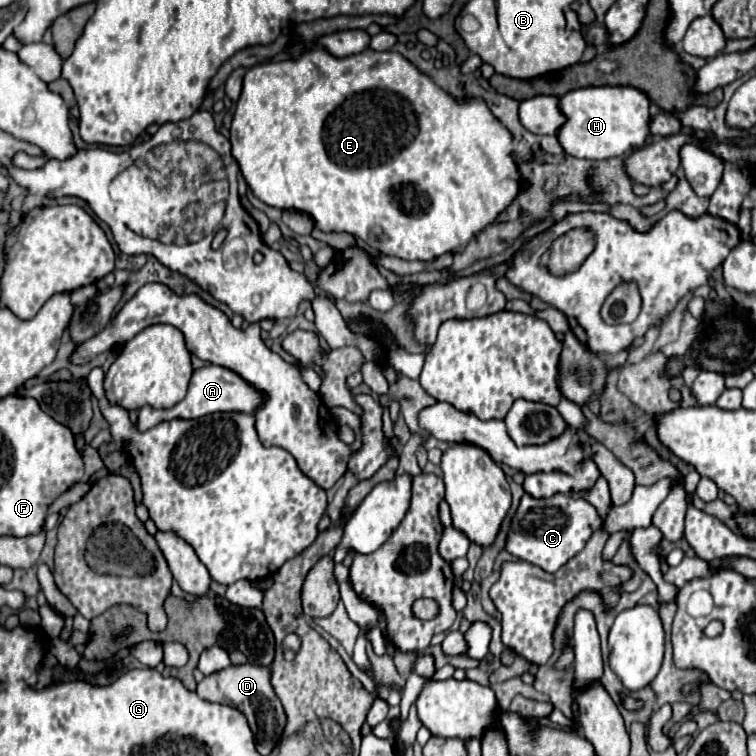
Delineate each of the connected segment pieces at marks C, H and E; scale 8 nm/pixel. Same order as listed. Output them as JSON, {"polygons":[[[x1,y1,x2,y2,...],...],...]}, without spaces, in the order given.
{"polygons":[[[524,494,508,530,506,550,512,556,536,564,546,572,556,572,572,556,576,556,576,552,584,548,592,532,596,532,598,528,602,528,602,520,596,508,584,498,556,494,552,498,536,500,530,494]],[[632,86,578,88,560,98,560,110,566,116,558,138,572,156,604,160,622,156,632,148,642,148,650,136,650,98]],[[314,48,304,52,296,60,284,62,266,62,248,68,244,76,242,96,236,104,236,114,230,128,232,156,238,160,240,170,252,188,252,192,266,202,268,206,282,210,300,210,314,218,316,228,324,232,348,232,368,246,380,250,386,256,398,256,404,260,434,260,444,252,462,250,472,236,476,236,482,228,494,222,494,218,508,206,508,200,516,196,516,164,512,164,512,156,508,148,512,148,512,136,508,130,488,112,488,106,482,100,468,100,468,104,456,104,452,96,448,96,440,86,432,82,426,74,422,74,414,64,410,64,398,52,376,52,372,48,336,58,324,48]]]}

